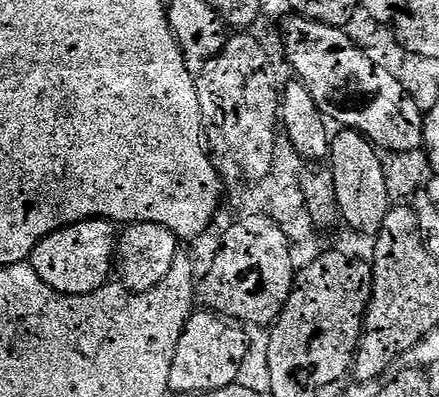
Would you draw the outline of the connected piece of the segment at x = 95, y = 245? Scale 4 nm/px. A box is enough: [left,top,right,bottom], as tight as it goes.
[29,220,117,295]

